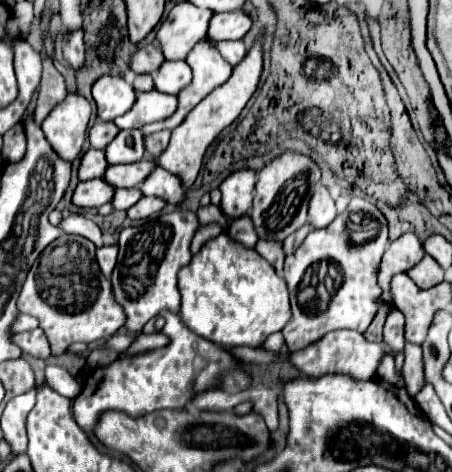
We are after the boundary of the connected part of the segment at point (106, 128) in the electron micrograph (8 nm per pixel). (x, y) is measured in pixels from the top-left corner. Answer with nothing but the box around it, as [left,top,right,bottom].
[88,121,120,149]

